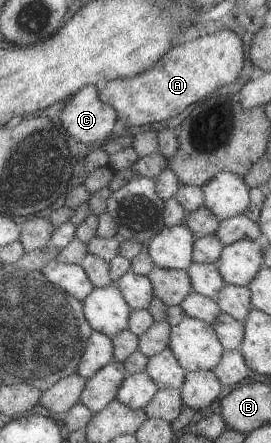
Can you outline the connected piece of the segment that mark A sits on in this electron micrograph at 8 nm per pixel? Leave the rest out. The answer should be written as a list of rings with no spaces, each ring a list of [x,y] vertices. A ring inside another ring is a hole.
[[[220,30],[211,34],[204,34],[190,41],[176,44],[168,49],[156,63],[144,69],[143,72],[131,75],[130,77],[118,78],[107,81],[98,90],[98,99],[108,104],[117,115],[117,122],[123,124],[124,129],[129,127],[142,127],[159,121],[166,121],[192,105],[212,96],[214,91],[222,89],[226,83],[234,81],[242,69],[242,42],[240,37],[230,30]]]

